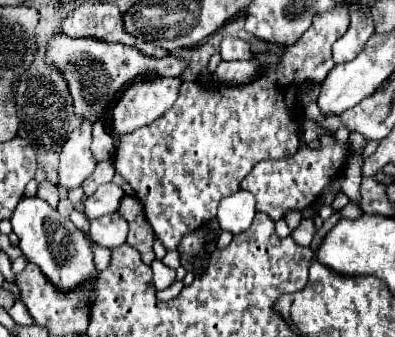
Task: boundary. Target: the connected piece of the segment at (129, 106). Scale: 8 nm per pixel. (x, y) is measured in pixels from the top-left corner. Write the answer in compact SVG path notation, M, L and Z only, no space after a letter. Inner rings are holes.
M154 77L132 83L112 111L112 135L122 137L164 115L178 97L178 77Z

